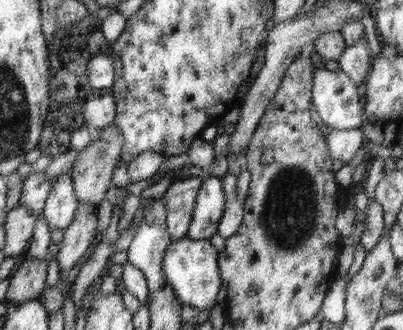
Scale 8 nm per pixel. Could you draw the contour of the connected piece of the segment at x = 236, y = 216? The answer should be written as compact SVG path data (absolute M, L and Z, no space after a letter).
M225 173L223 189L226 191L226 211L219 221L218 231L224 238L236 237L240 226L243 224L243 212L245 211L246 201L238 196L236 181L238 177L232 173Z

